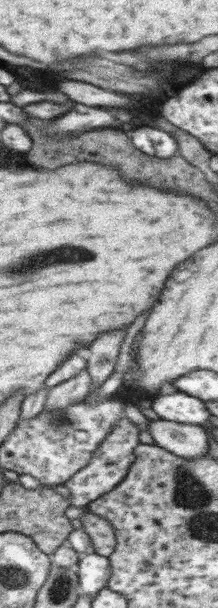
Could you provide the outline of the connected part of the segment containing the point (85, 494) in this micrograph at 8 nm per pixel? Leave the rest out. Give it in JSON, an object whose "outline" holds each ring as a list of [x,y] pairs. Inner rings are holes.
{"outline":[[[124,417],[124,420],[116,426],[116,430],[110,434],[110,438],[102,442],[100,449],[94,454],[90,466],[86,467],[82,472],[77,473],[66,483],[73,493],[73,499],[70,499],[73,505],[86,509],[94,501],[114,491],[127,479],[132,467],[138,461],[136,448],[142,444],[142,441],[140,441],[141,431],[130,419]]]}

